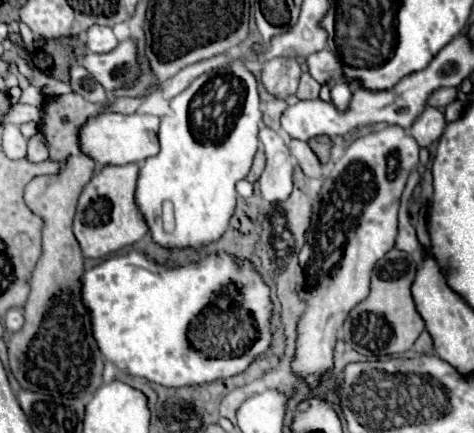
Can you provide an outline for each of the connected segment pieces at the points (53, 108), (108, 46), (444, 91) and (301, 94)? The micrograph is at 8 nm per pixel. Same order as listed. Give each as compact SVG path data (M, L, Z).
M78 94L54 96L44 102L46 116L40 122L40 132L46 138L50 158L62 164L62 172L56 176L38 176L28 184L24 194L28 208L44 220L42 256L32 272L32 290L24 306L26 324L8 340L10 370L24 390L82 400L92 396L102 386L104 368L104 358L92 338L88 310L80 300L84 260L72 234L72 218L78 196L94 172L94 162L78 148L78 128L98 110L100 106L86 102Z
M92 26L88 30L88 50L106 54L106 52L112 52L116 46L118 46L118 40L110 26Z
M440 88L440 90L436 90L436 92L430 96L428 104L434 106L434 108L444 110L450 102L456 100L456 96L458 96L458 90L456 90L456 88Z
M304 72L302 78L300 78L296 96L300 100L308 100L308 98L318 98L318 92L320 92L320 84L316 80L312 80L312 76L308 72Z

